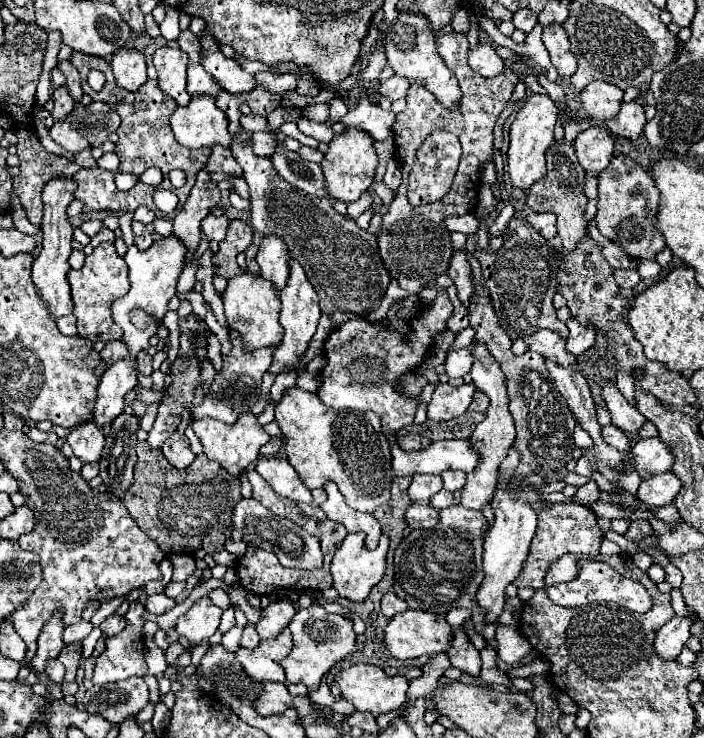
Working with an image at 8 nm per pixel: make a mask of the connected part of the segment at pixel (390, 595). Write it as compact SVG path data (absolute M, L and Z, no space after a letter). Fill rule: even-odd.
M389 590L389 592L383 596L383 600L381 600L381 612L383 612L387 618L393 618L395 614L399 614L399 612L403 612L403 610L407 610L407 604L403 604L403 600L397 598L393 590Z

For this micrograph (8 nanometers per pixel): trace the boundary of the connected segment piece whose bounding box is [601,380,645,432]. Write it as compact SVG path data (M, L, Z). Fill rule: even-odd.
M613 380L603 382L601 396L607 404L607 410L611 414L613 424L617 428L621 428L623 432L637 432L645 424L643 414L639 414L639 410L631 402L627 402L627 398L619 392L619 388Z

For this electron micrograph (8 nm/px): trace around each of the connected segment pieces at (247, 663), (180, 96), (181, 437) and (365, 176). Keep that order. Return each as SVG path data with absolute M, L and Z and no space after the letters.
M285 628L281 632L279 640L261 640L257 648L253 648L253 650L239 648L233 654L235 654L235 660L243 666L243 672L251 680L255 680L255 682L273 680L273 682L287 684L281 660L289 656L291 648L293 648L291 634Z
M163 46L153 54L153 64L159 72L159 88L179 106L187 106L187 64L189 56L179 48Z
M185 410L183 416L181 416L181 424L179 428L165 440L161 452L167 456L167 460L175 466L175 468L187 468L193 460L195 460L195 454L191 452L191 446L189 446L189 440L185 436L185 428L191 424L191 412Z
M345 128L343 134L333 136L329 142L329 148L323 156L321 168L325 174L325 186L331 198L343 200L343 202L353 202L357 200L367 188L373 184L373 176L377 170L377 152L373 146L373 138L365 130L355 130L355 128Z

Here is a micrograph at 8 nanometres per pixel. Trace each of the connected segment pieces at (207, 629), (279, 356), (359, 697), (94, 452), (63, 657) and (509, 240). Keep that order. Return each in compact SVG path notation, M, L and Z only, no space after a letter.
M207 598L197 600L179 620L175 630L191 644L199 644L201 640L207 640L213 636L219 628L219 618L221 618L221 608L211 604Z
M293 258L289 260L289 278L287 278L285 288L279 292L279 298L281 298L281 304L283 304L279 324L283 326L285 336L283 336L283 342L273 352L273 364L269 368L273 374L281 374L281 372L289 372L289 370L297 368L297 360L307 350L307 344L313 338L319 316L321 316L317 294L315 294L311 282L307 280L303 266L299 262L295 262Z
M353 664L349 668L343 668L337 676L335 676L335 682L339 684L339 690L341 690L341 696L351 702L357 710L363 710L363 712L371 712L373 716L379 716L379 714L387 714L391 710L401 710L401 706L405 704L407 700L407 680L405 676L387 676L383 672L383 668L379 666L373 666L373 664Z
M85 420L81 424L77 424L69 438L67 438L69 446L73 448L73 454L81 460L81 462L97 462L101 456L101 450L105 446L105 436L103 432L97 428L97 424L93 420Z
M75 642L75 644L67 644L61 654L59 654L59 662L65 666L67 674L65 674L65 680L63 682L75 682L75 672L77 672L77 666L81 662L81 642Z
M523 216L511 218L505 242L497 252L479 250L475 258L481 262L483 278L499 324L513 340L539 328L551 328L561 338L567 338L567 326L557 318L557 310L553 306L553 296L559 286L559 252L543 236L539 236Z

